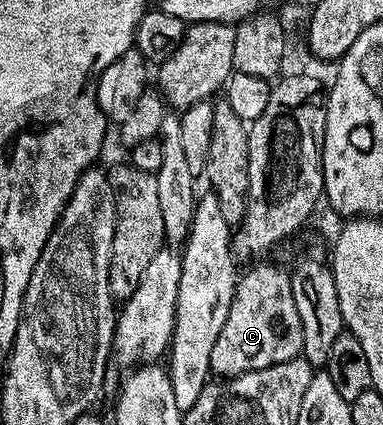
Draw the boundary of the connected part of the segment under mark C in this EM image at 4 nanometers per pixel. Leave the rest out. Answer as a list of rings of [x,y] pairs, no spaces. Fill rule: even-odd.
[[[260,264],[252,268],[248,273],[241,275],[236,281],[236,293],[230,302],[230,314],[226,314],[226,326],[222,326],[222,334],[218,334],[218,342],[214,342],[214,350],[210,350],[210,366],[217,377],[227,378],[230,376],[241,376],[254,370],[262,370],[270,366],[278,366],[282,362],[290,362],[295,356],[302,353],[302,322],[298,319],[298,306],[294,306],[294,290],[291,279],[286,278],[286,272],[275,268],[272,264]]]

